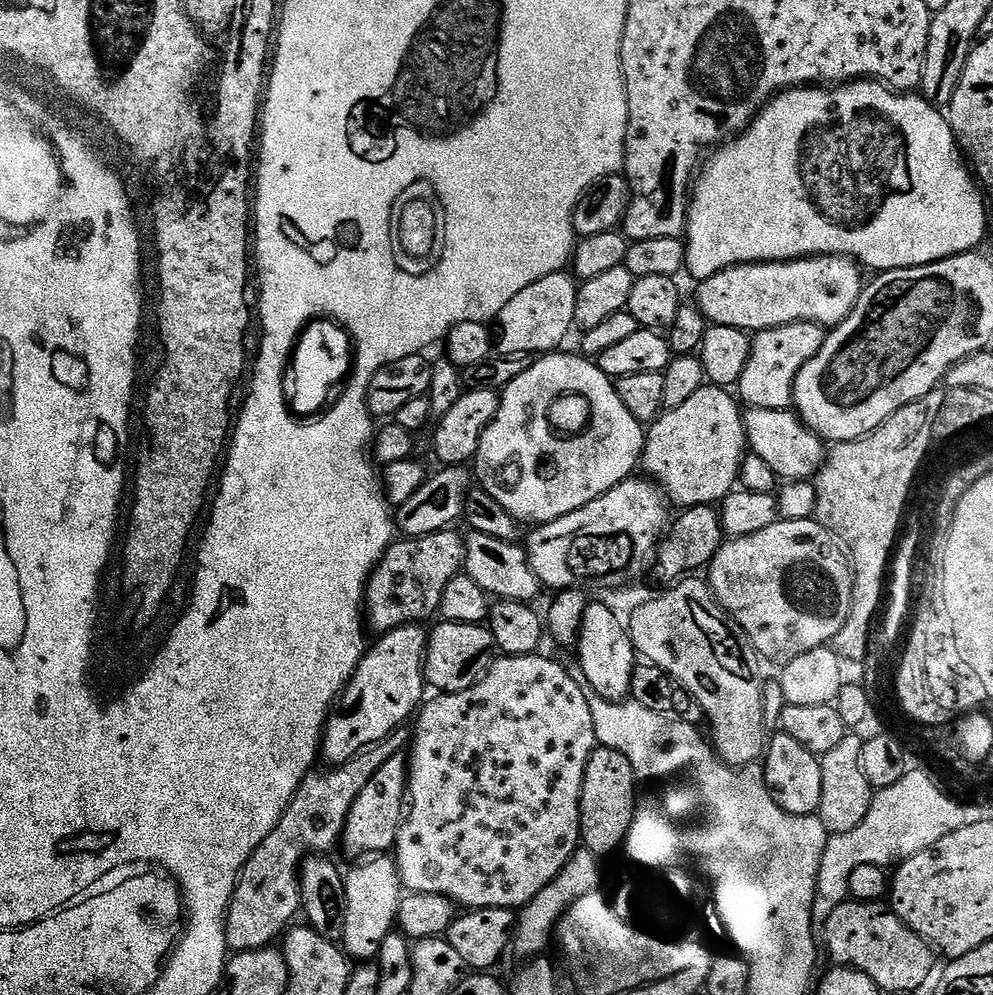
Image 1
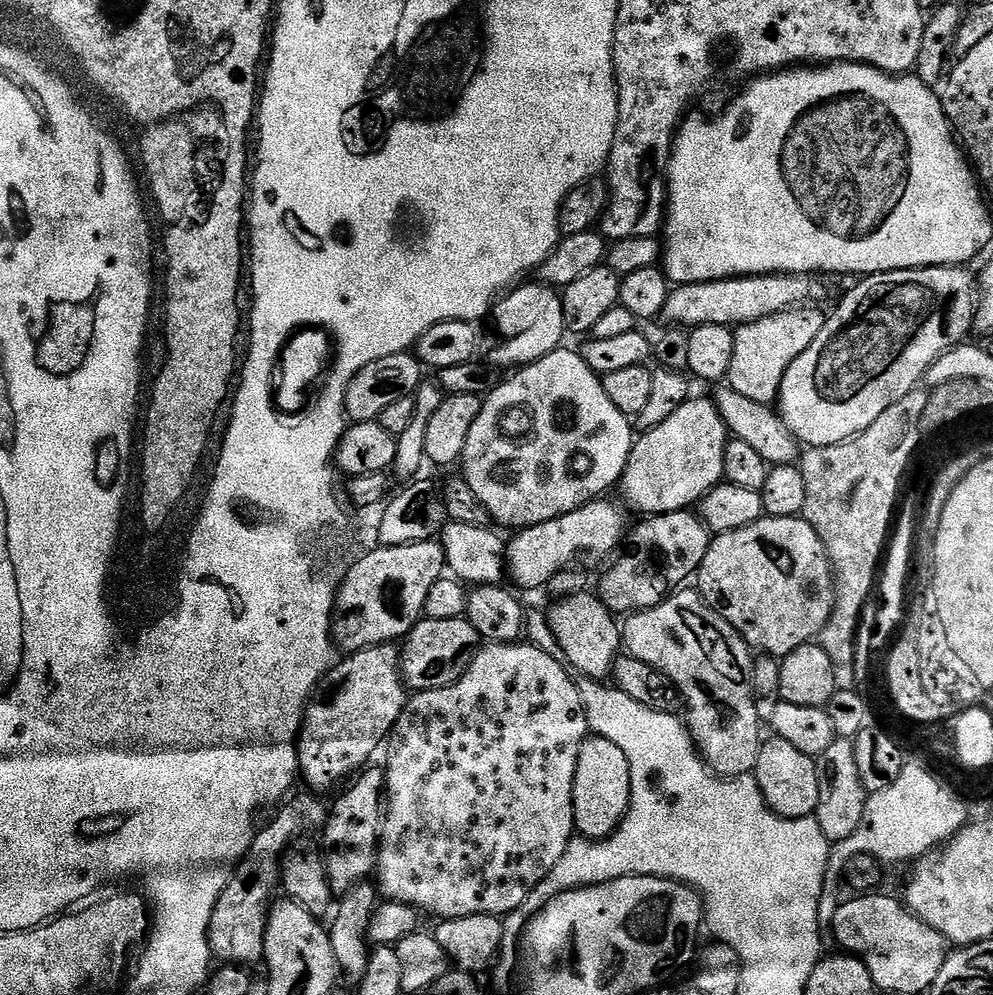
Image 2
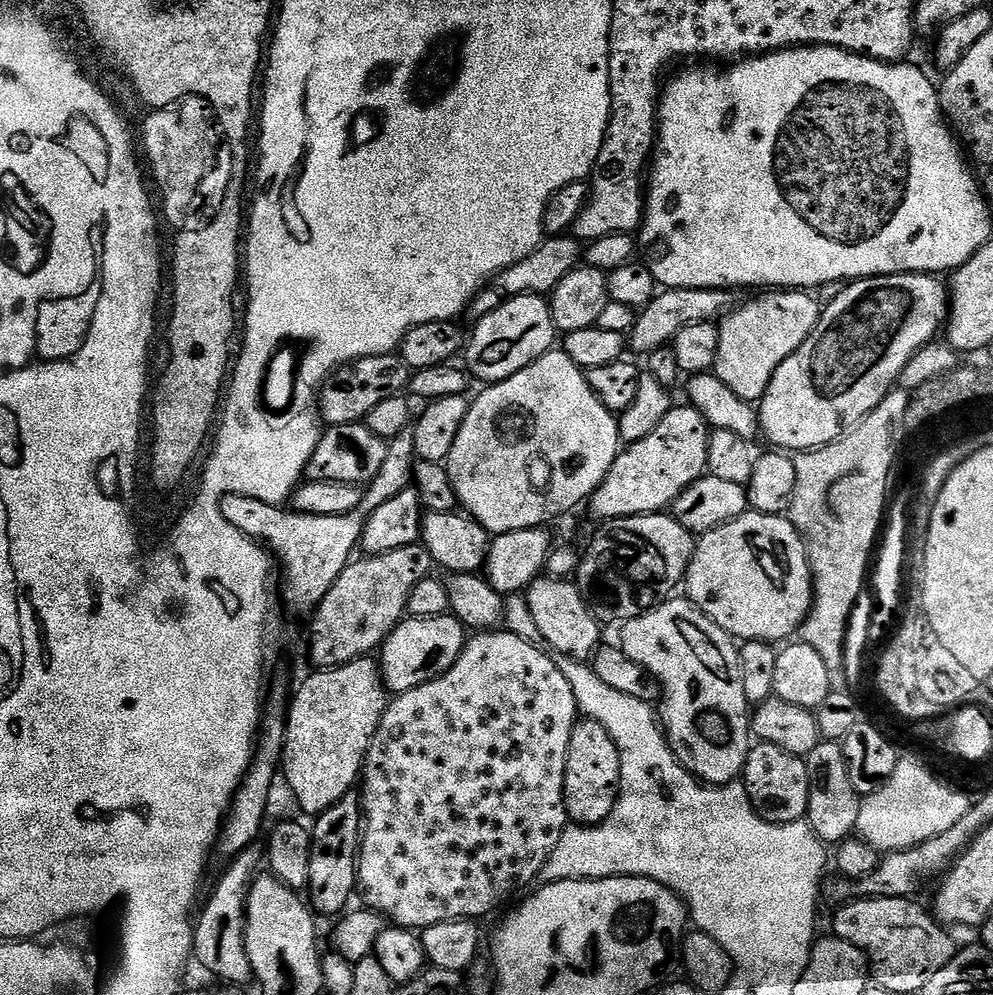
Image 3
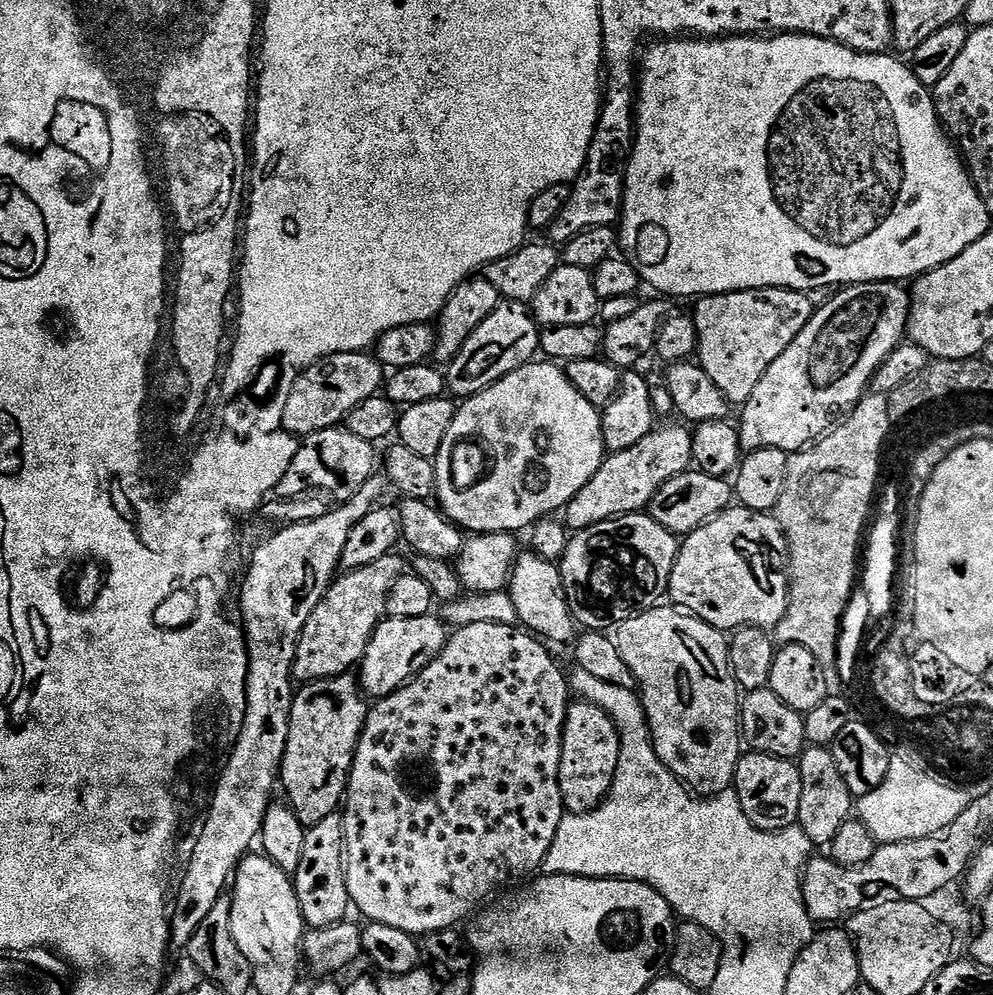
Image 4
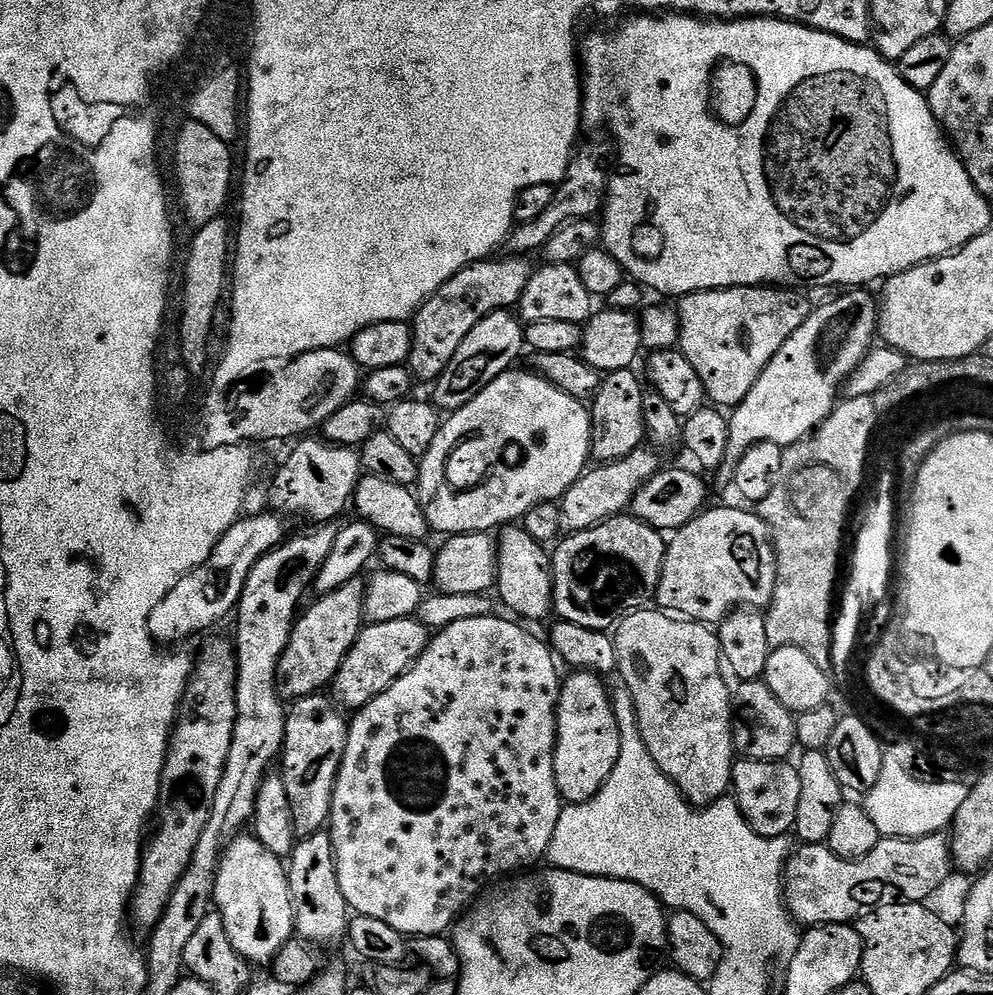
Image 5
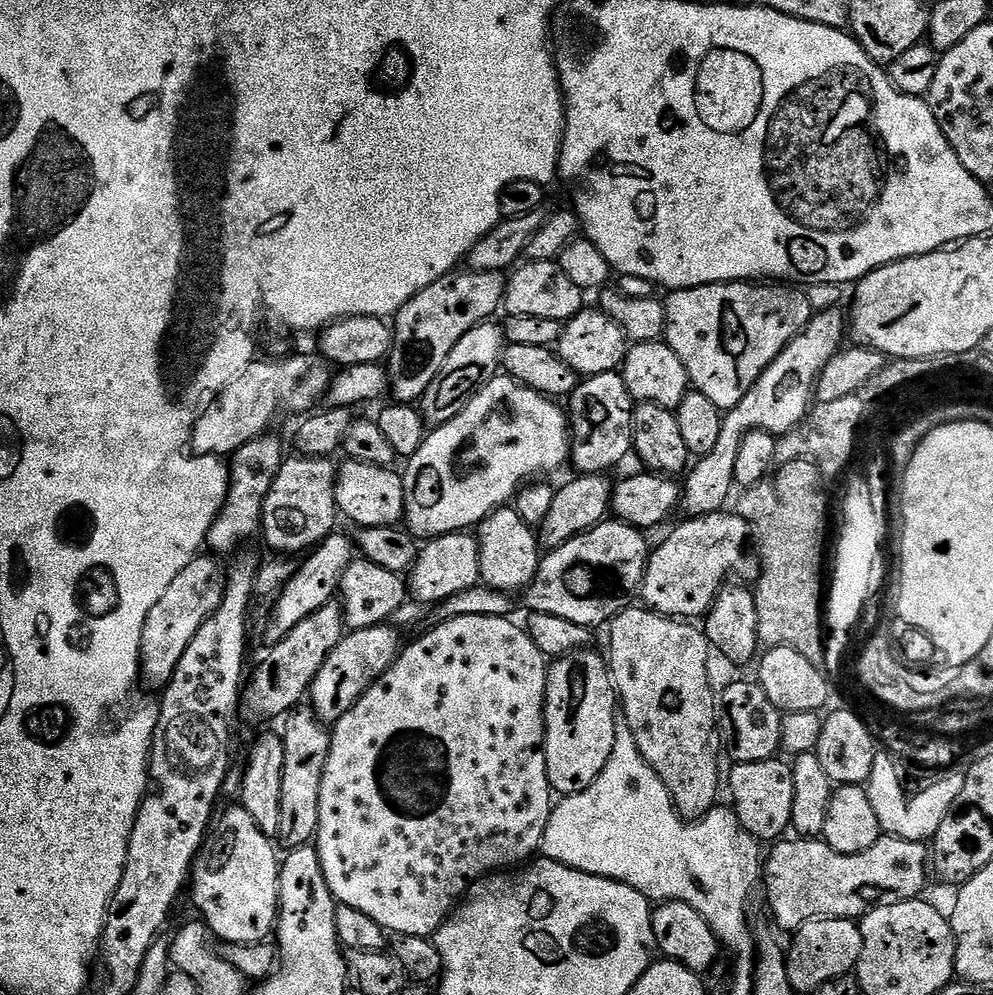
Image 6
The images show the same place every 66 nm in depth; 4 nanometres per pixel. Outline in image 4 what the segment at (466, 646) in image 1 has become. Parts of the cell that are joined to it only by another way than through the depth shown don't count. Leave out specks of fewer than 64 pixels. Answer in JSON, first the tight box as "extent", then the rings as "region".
{"extent":[358,614,450,698],"region":[[[436,614],[418,618],[398,618],[388,616],[381,620],[370,638],[370,646],[358,665],[360,687],[368,698],[389,696],[398,691],[403,684],[413,680],[422,669],[446,646],[450,632],[444,629],[442,621]]]}

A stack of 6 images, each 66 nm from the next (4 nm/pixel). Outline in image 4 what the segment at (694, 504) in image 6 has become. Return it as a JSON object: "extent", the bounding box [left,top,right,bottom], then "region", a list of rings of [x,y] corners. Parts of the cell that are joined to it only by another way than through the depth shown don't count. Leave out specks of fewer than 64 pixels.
{"extent":[739,283,910,454],"region":[[[899,283],[850,284],[841,287],[834,299],[813,311],[810,322],[802,326],[802,334],[798,334],[798,338],[794,338],[794,342],[790,342],[790,346],[786,346],[786,350],[782,350],[782,354],[770,362],[766,374],[762,374],[758,386],[754,386],[754,394],[739,409],[741,449],[749,453],[759,448],[777,448],[791,454],[821,439],[833,423],[832,411],[835,408],[851,410],[864,399],[876,371],[905,339],[909,315],[910,292]]]}

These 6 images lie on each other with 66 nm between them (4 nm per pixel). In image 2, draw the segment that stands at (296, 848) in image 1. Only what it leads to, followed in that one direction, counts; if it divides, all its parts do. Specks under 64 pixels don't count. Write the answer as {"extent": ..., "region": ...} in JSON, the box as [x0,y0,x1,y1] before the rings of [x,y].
{"extent":[208,795,329,962],"region":[[[293,795],[279,809],[281,812],[265,828],[263,825],[257,831],[252,839],[248,855],[236,865],[231,873],[228,885],[225,886],[224,892],[214,906],[214,914],[210,918],[208,927],[208,941],[212,947],[213,957],[217,961],[244,962],[240,960],[252,959],[256,959],[257,962],[263,961],[268,913],[277,895],[275,892],[278,892],[282,884],[280,865],[285,852],[288,851],[288,845],[293,840],[303,837],[307,833],[304,832],[307,828],[316,827],[316,830],[320,830],[328,823],[329,805],[327,803],[324,805],[319,795],[307,795]]]}

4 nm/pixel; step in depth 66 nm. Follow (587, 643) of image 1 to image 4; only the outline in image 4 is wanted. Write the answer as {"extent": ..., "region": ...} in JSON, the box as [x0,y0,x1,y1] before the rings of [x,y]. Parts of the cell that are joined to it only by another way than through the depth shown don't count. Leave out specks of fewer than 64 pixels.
{"extent":[506,550,578,645],"region":[[[528,550],[519,555],[512,578],[508,581],[506,596],[512,599],[512,608],[521,625],[535,634],[541,641],[553,640],[556,644],[571,645],[578,636],[578,625],[566,598],[559,567],[551,560],[544,560],[535,552]]]}

